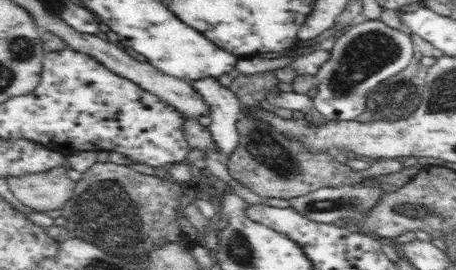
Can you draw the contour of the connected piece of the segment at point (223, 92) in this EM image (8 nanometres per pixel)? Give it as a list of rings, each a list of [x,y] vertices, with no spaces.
[[[203,77],[189,83],[209,105],[211,125],[207,129],[215,137],[215,145],[219,145],[221,153],[231,157],[241,141],[241,135],[237,131],[237,123],[239,119],[243,119],[239,97],[231,91],[231,87],[223,87],[215,77]]]

